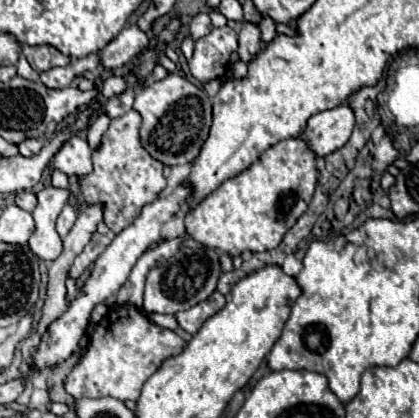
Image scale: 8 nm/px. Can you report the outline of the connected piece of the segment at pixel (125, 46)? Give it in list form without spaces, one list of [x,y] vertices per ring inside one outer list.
[[[136,25],[124,27],[118,37],[114,37],[102,51],[98,51],[102,65],[106,69],[120,69],[128,61],[134,61],[150,43],[150,37]]]

